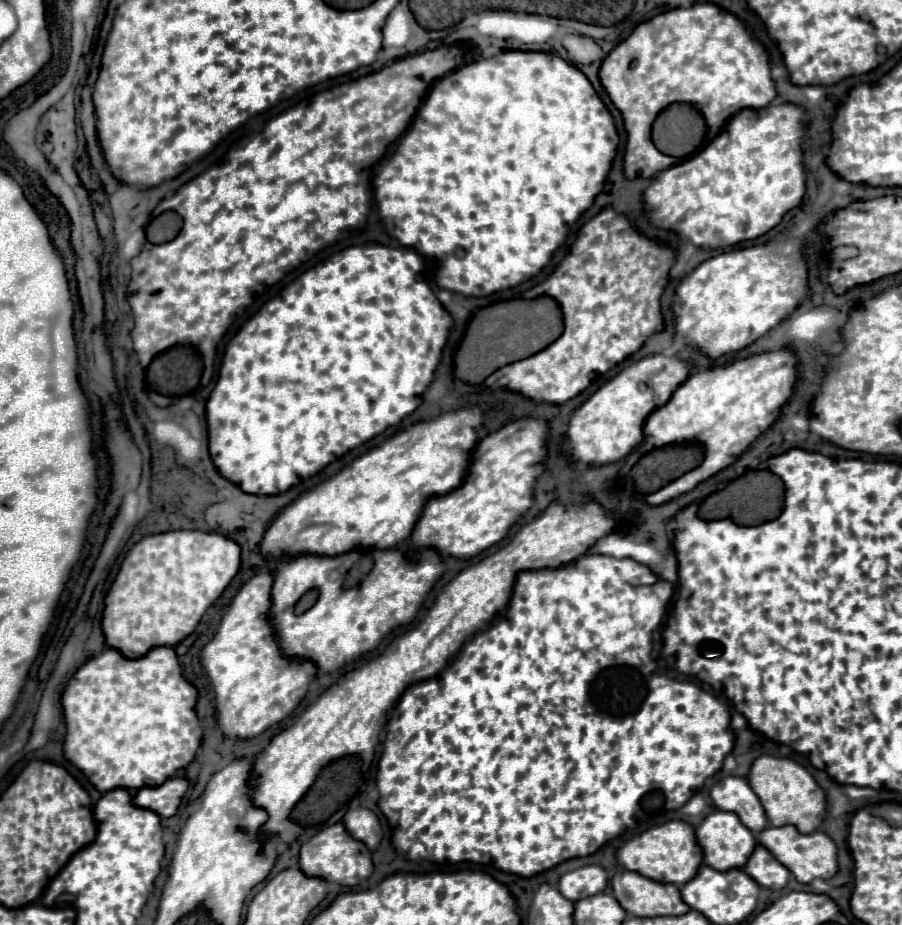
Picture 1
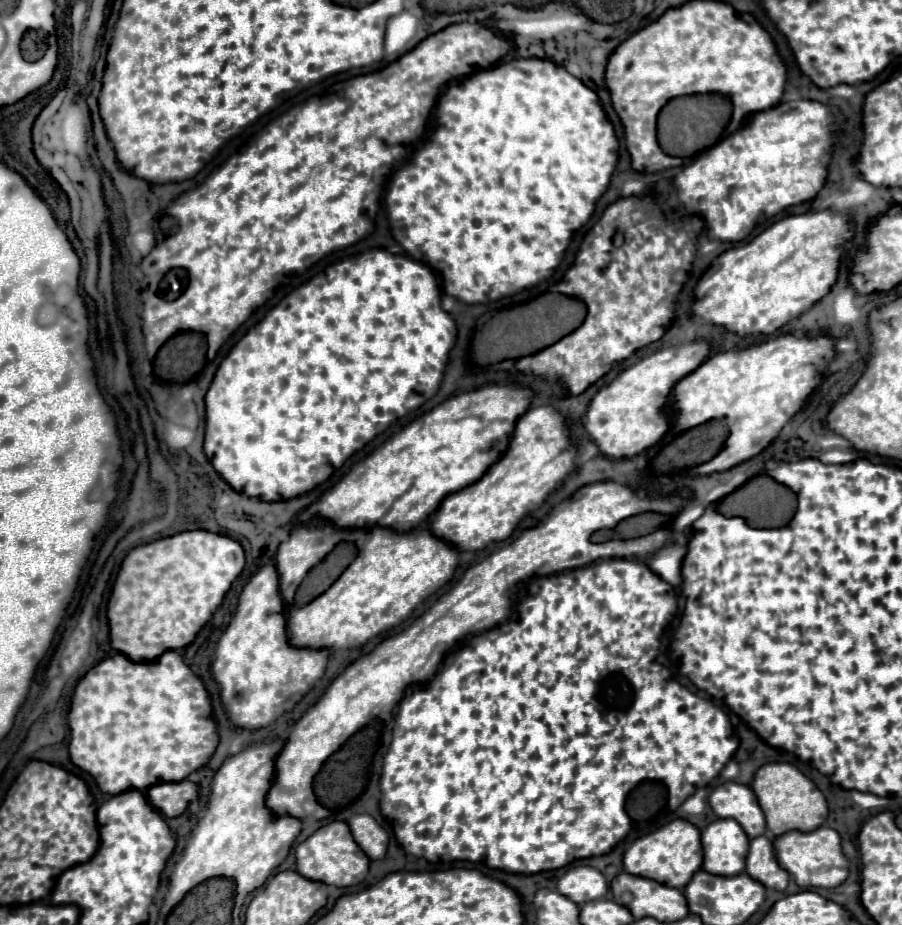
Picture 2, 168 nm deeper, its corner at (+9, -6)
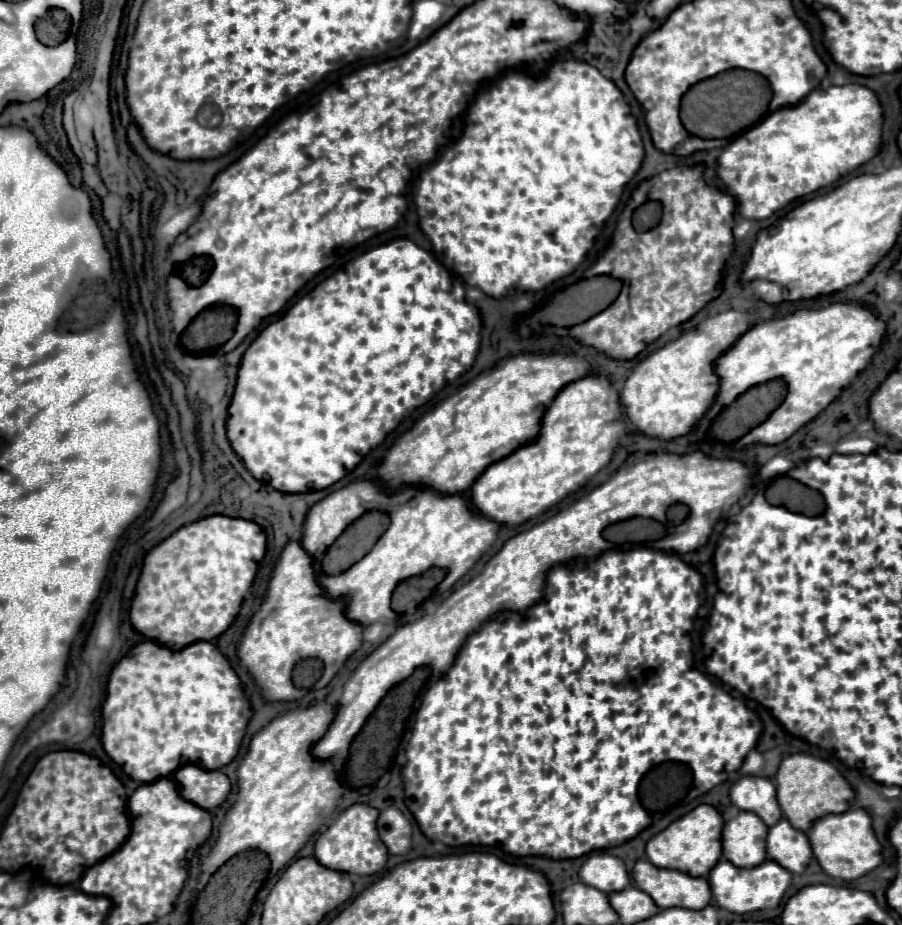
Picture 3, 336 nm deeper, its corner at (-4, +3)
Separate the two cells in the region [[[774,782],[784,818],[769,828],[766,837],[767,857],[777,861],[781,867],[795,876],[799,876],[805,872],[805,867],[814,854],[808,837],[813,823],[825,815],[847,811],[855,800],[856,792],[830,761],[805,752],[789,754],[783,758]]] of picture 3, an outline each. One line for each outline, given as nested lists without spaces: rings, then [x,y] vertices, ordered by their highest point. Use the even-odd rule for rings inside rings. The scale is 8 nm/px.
[[[805,752],[789,754],[783,758],[774,782],[784,818],[788,819],[793,828],[803,832],[808,832],[813,823],[825,815],[847,811],[856,796],[850,783],[830,761]]]
[[[781,818],[776,825],[769,828],[766,849],[769,859],[777,861],[795,876],[805,872],[805,867],[814,854],[808,832],[793,828],[787,818]]]

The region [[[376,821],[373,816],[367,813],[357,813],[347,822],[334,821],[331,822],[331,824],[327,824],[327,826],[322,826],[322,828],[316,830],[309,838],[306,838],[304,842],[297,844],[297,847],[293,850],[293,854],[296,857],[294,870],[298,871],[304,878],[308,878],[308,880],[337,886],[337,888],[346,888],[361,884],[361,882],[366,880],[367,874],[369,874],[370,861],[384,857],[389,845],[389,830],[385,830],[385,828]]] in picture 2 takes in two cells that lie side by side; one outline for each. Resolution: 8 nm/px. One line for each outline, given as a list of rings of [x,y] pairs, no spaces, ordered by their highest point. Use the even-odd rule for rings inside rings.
[[[357,813],[347,821],[356,844],[370,861],[384,857],[389,845],[389,830],[376,821],[367,813]]]
[[[334,821],[322,826],[293,850],[296,857],[294,870],[301,876],[327,885],[346,888],[361,884],[369,874],[370,858],[356,844],[350,827],[345,821]]]

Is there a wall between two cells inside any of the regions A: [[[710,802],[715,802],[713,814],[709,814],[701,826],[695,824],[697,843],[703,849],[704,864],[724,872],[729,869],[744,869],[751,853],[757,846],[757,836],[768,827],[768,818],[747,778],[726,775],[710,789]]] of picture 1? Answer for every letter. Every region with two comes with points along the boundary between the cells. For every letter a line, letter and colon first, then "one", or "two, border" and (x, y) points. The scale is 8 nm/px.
A: two, border (713, 808), (732, 811), (756, 836)

